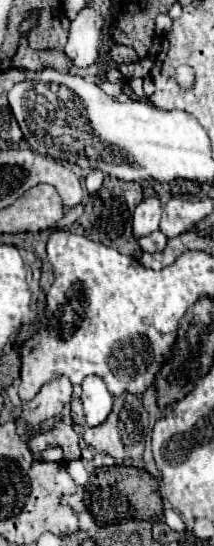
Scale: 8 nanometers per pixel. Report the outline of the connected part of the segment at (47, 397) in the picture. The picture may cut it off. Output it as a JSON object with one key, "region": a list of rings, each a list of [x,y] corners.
{"region":[[[57,376],[45,384],[25,406],[25,430],[39,430],[41,420],[57,416],[71,402],[71,382],[67,376]]]}

